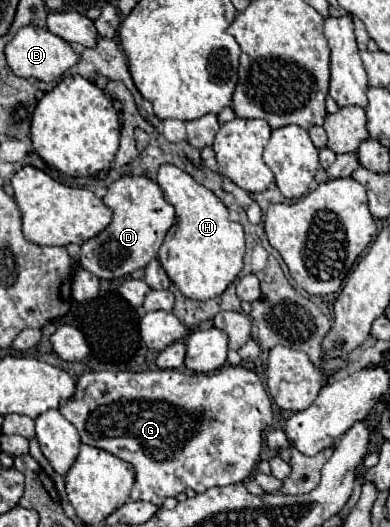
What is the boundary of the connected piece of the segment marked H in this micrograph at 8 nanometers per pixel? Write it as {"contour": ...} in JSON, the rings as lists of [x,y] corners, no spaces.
{"contour":[[[161,165],[157,183],[177,213],[177,221],[171,231],[167,231],[157,255],[161,267],[179,287],[179,291],[189,299],[205,301],[221,295],[243,269],[243,227],[229,219],[227,207],[219,197],[215,197],[213,191],[199,185],[191,175],[177,169],[175,165]]]}

